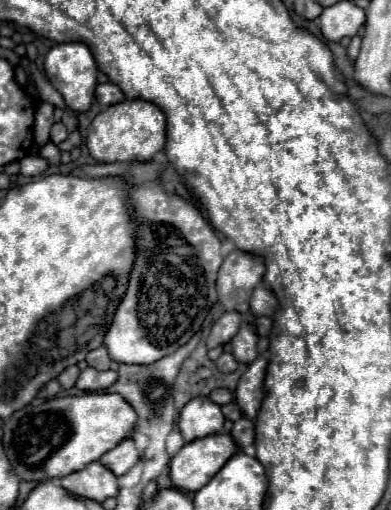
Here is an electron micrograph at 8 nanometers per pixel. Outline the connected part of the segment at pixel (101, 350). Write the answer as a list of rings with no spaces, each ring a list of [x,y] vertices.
[[[97,347],[87,355],[87,363],[89,363],[89,367],[95,367],[99,371],[107,371],[111,367],[111,357],[105,347]]]

